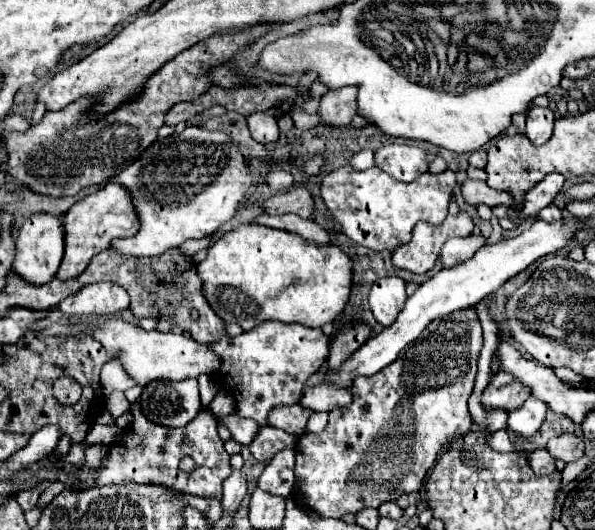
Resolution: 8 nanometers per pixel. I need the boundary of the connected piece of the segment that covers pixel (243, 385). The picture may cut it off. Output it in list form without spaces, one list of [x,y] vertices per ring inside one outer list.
[[[267,321],[239,337],[223,337],[209,345],[223,361],[213,379],[235,397],[235,411],[239,417],[249,417],[259,425],[267,425],[267,415],[273,407],[293,405],[301,399],[305,381],[317,373],[329,357],[329,343],[331,337],[321,329]]]

